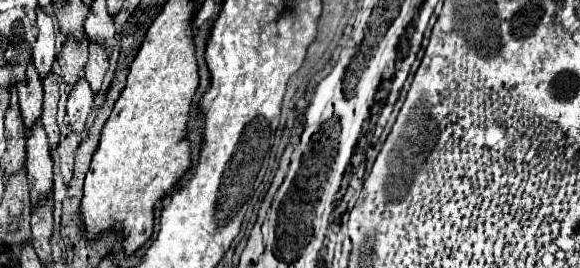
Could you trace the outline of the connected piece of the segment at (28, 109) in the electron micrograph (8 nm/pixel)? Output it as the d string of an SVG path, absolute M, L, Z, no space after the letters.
M30 63L28 65L28 71L26 71L26 77L28 77L28 83L20 83L16 85L18 89L18 103L20 103L20 115L24 119L24 127L26 127L26 133L30 133L42 113L42 81L40 81L40 75L36 73L34 65Z

